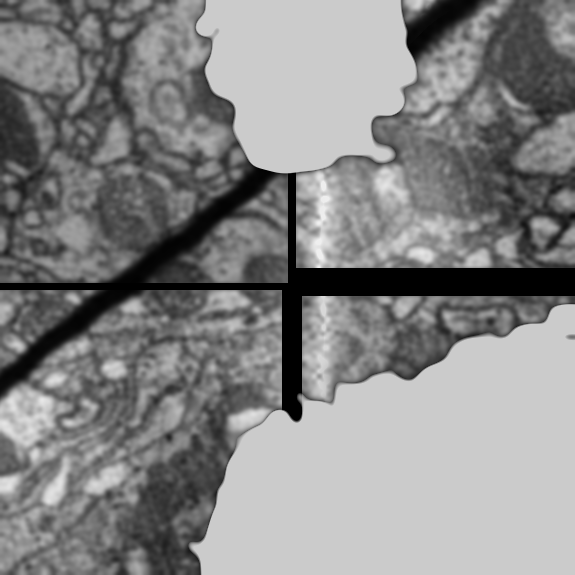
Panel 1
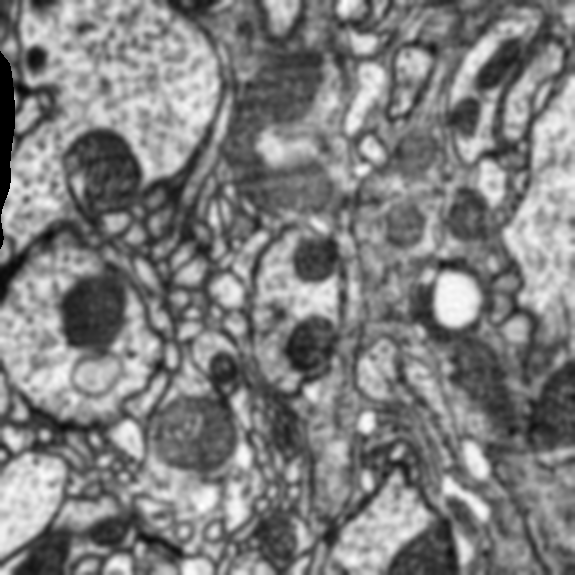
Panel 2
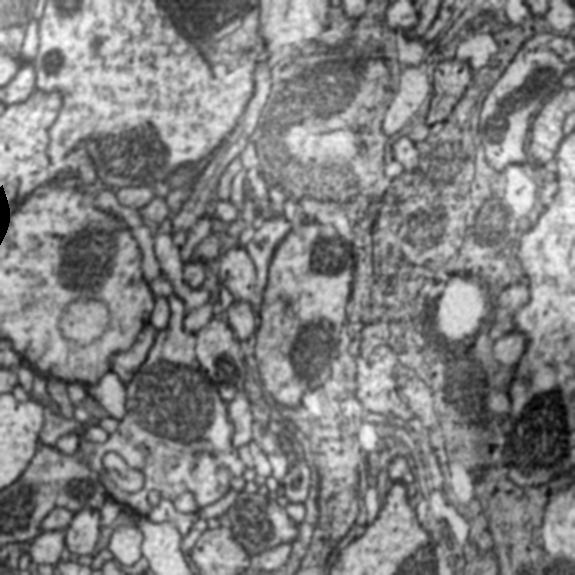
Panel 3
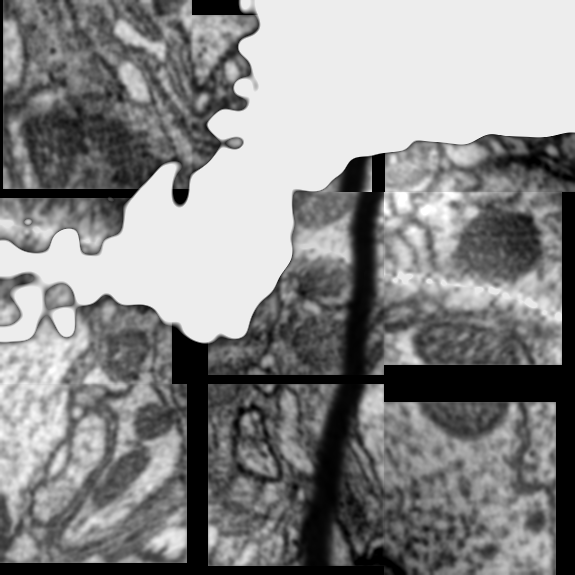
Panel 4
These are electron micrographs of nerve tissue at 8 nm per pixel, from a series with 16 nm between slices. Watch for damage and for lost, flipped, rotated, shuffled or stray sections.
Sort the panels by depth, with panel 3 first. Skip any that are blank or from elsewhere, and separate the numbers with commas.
3, 2, 4, 1

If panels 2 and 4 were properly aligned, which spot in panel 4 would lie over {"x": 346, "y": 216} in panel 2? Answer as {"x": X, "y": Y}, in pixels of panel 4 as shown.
{"x": 282, "y": 317}

